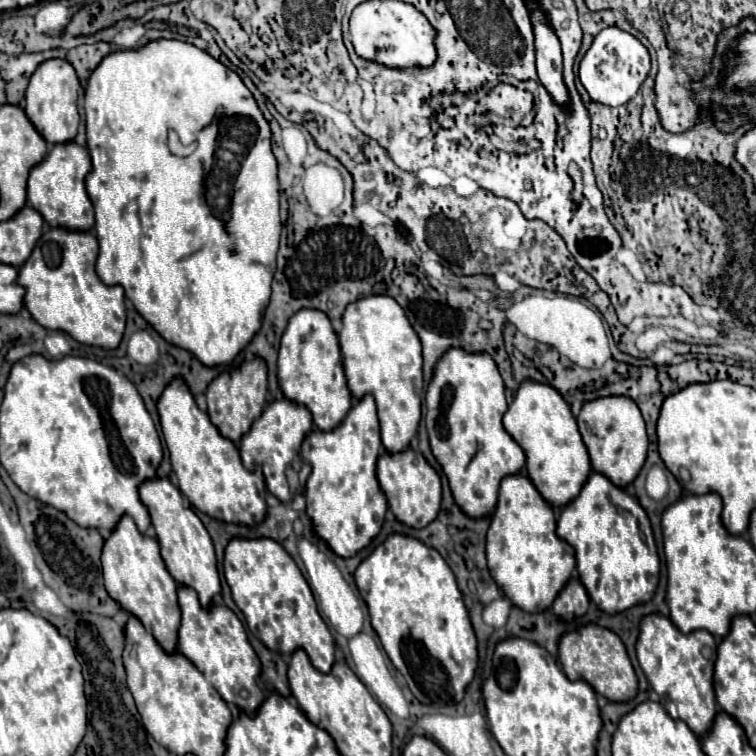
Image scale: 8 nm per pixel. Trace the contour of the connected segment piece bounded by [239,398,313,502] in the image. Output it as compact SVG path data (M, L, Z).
M287 398L273 400L271 404L267 404L263 408L263 414L251 424L251 430L239 440L239 452L241 452L243 464L247 468L251 468L253 464L261 464L267 490L283 502L293 500L293 492L291 492L291 486L289 486L285 472L289 466L295 470L301 470L299 448L301 448L303 438L313 430L311 422L313 422L311 412L305 406L295 404Z

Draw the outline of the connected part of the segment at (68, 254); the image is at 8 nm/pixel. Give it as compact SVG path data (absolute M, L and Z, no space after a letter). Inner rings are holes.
M61 226L49 228L19 268L17 282L25 288L25 308L41 326L63 330L89 346L117 348L125 330L125 296L121 286L105 286L97 278L97 248L93 232L77 232Z

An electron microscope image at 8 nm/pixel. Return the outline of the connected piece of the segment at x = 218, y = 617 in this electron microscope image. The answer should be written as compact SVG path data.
M179 586L179 606L181 606L181 626L179 626L179 636L177 636L177 650L181 654L185 654L203 672L203 676L209 680L213 690L225 702L233 702L243 712L255 714L255 710L259 708L259 702L263 702L263 698L265 698L263 692L257 686L257 676L261 672L261 664L259 664L259 658L257 658L257 654L253 652L253 648L247 640L247 634L245 634L241 620L225 604L211 602L209 608L203 608L197 600L197 592L189 586Z

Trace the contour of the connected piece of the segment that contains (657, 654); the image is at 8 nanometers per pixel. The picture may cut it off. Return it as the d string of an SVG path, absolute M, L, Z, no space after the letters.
M647 614L639 624L637 658L651 684L659 694L659 702L675 720L683 720L693 732L703 736L715 714L717 702L713 692L713 664L717 654L717 640L707 630L693 630L683 634L667 616Z

